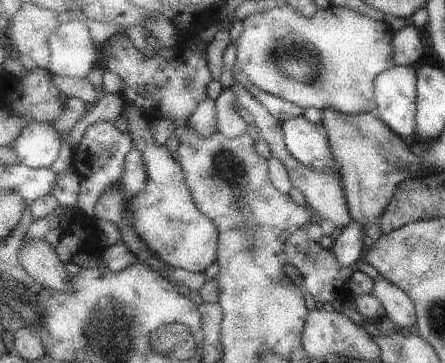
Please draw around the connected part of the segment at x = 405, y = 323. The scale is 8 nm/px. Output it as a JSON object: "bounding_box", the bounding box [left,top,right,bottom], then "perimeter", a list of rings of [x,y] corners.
{"bounding_box":[372,277,417,331],"perimeter":[[[376,277],[372,295],[383,302],[387,313],[386,317],[393,322],[395,327],[408,331],[416,325],[417,311],[415,302],[400,285],[396,285],[394,281],[390,281],[386,277]]]}

